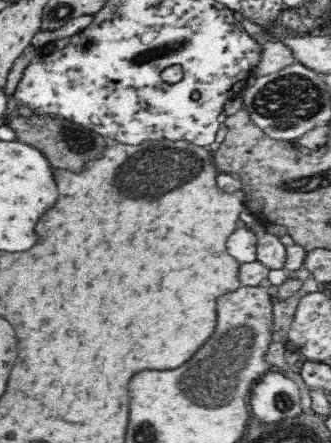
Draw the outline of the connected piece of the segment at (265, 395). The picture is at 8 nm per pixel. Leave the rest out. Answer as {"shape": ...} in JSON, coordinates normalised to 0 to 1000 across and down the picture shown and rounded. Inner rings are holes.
{"shape":[[[822,833],[807,840],[755,885],[758,921],[795,953],[843,953],[909,935],[903,876],[852,840]]]}

